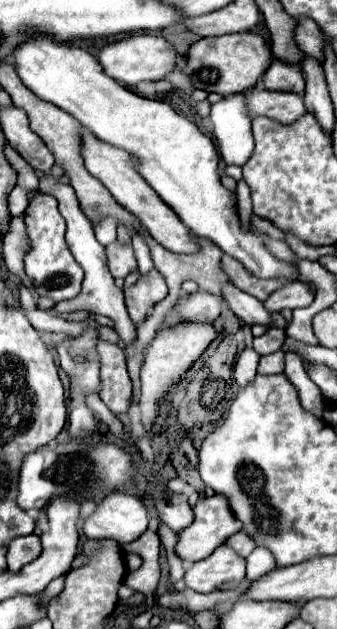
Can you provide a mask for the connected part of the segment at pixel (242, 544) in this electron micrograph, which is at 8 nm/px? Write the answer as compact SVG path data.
M237 532L237 534L229 536L223 544L225 544L225 546L229 546L229 548L233 548L241 558L249 556L249 554L253 552L253 548L255 548L255 546L251 544L251 538L249 538L249 536L245 536L243 532Z

